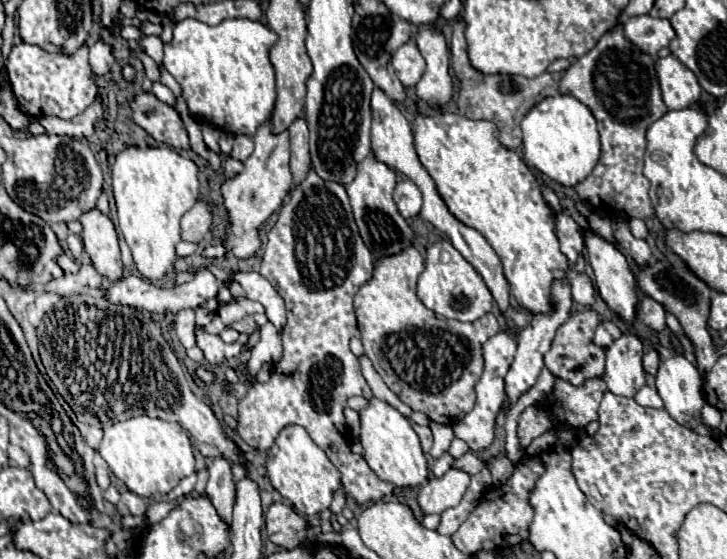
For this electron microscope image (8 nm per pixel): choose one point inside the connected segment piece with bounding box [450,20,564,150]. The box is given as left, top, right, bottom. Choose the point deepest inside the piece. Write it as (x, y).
(478, 99)

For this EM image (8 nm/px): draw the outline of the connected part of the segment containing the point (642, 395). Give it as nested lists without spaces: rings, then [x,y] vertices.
[[[644,386],[636,396],[634,400],[640,404],[640,406],[650,406],[650,408],[662,408],[662,400],[656,392],[656,388],[650,388],[650,386]]]

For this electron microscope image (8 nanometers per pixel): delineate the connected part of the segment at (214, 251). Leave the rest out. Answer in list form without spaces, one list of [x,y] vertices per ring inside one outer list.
[[[212,244],[202,250],[202,256],[210,258],[210,260],[222,260],[222,258],[226,258],[226,254],[228,254],[228,250],[224,244]]]

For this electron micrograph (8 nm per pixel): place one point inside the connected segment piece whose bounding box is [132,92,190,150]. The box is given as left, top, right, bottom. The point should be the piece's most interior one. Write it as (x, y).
(161, 121)

